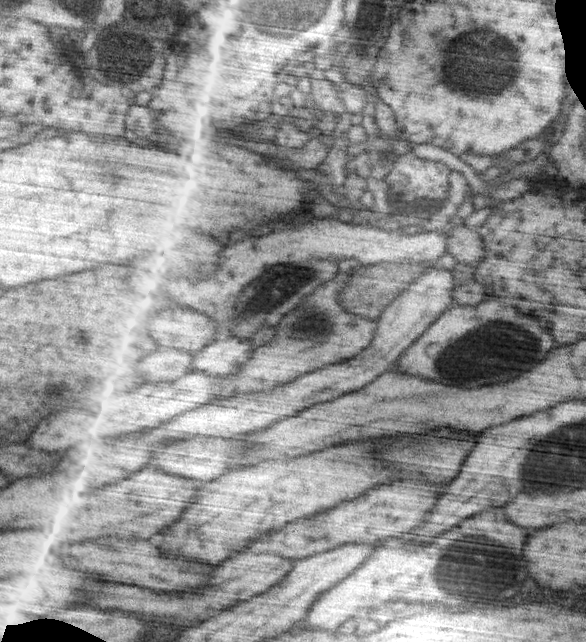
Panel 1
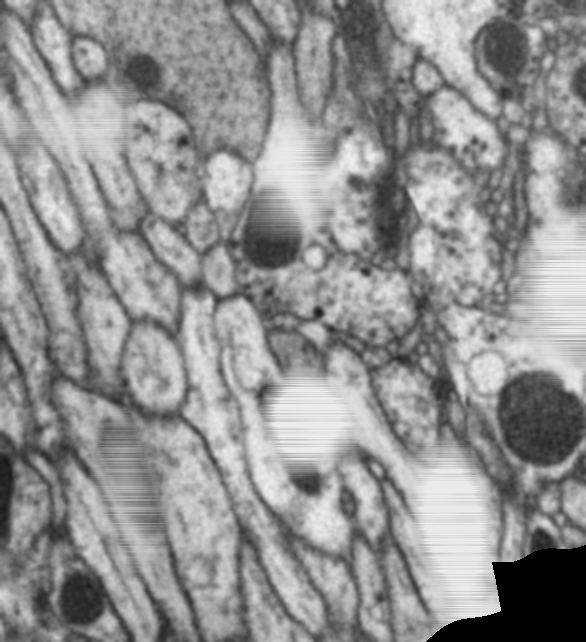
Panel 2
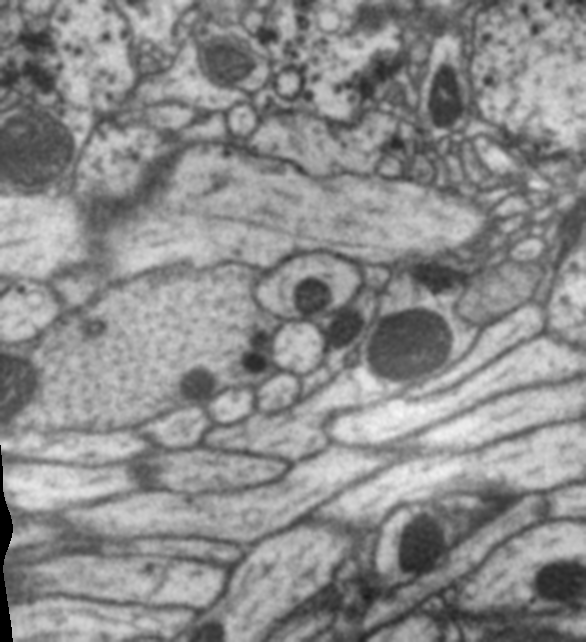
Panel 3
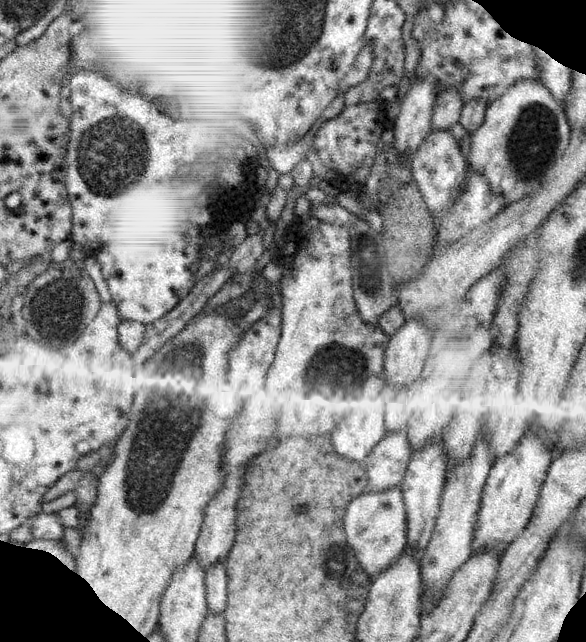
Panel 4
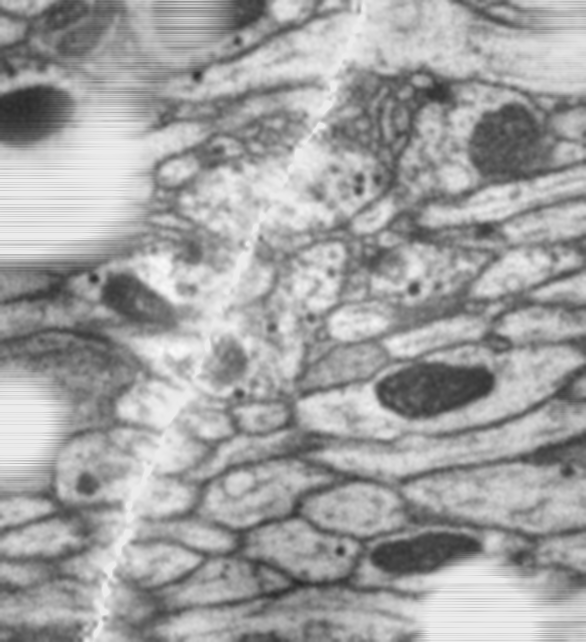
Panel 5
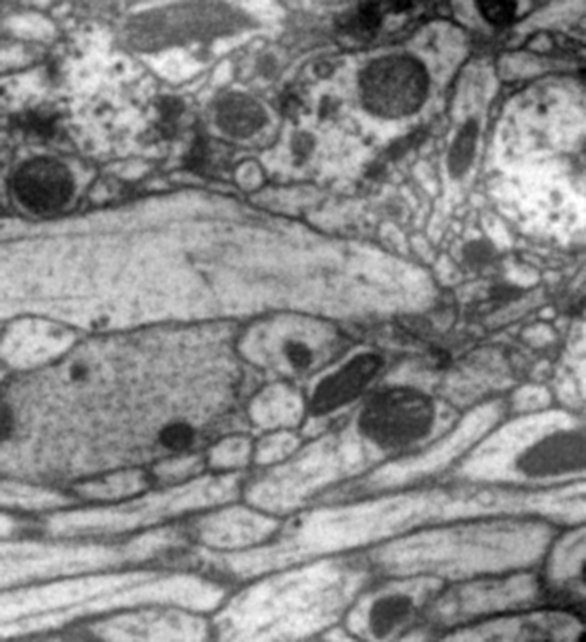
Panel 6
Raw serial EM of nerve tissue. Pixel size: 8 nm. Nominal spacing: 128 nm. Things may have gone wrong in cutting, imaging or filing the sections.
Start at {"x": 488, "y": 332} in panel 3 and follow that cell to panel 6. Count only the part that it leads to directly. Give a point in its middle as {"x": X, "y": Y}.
{"x": 531, "y": 396}

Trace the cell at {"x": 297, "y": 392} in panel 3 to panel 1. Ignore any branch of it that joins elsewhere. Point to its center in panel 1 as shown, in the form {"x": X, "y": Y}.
{"x": 227, "y": 356}

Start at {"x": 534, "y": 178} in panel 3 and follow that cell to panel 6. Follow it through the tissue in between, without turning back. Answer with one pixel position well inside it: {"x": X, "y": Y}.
{"x": 499, "y": 232}

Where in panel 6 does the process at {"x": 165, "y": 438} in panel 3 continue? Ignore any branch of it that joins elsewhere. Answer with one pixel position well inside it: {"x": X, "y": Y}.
{"x": 168, "y": 472}

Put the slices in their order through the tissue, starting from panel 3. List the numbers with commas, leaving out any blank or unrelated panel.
3, 6, 1, 4, 2, 5

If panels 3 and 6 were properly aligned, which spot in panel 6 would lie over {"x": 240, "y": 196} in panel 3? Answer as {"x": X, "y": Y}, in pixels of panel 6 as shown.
{"x": 248, "y": 253}

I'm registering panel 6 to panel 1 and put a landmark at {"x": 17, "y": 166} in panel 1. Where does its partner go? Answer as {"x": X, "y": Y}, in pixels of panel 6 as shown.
{"x": 118, "y": 212}

